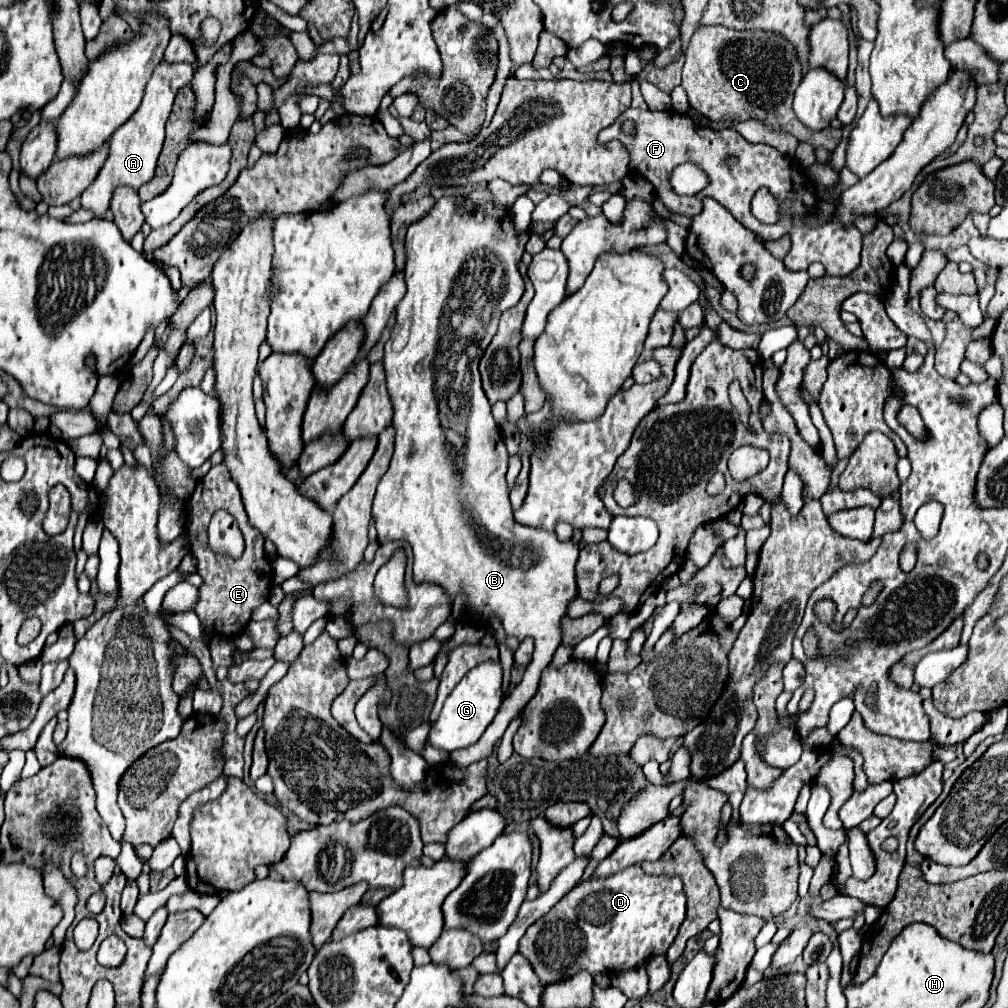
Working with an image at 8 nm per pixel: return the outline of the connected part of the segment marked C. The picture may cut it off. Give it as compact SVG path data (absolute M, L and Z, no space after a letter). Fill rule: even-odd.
M698 26L684 56L686 64L682 70L682 88L688 94L690 106L702 116L710 116L712 122L734 124L756 118L778 132L788 132L800 142L808 142L814 148L822 146L828 152L832 152L842 140L840 128L812 132L810 140L810 130L796 118L792 110L792 96L802 78L800 64L794 46L782 36L760 30L738 32L722 26Z

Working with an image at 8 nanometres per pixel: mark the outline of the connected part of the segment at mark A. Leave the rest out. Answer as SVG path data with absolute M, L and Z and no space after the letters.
M160 62L156 66L156 70L146 86L146 94L144 94L140 108L130 116L130 120L126 124L122 124L112 134L112 138L108 142L108 158L106 158L104 166L100 168L94 182L80 196L82 208L90 210L96 220L104 218L106 210L110 208L110 198L118 186L130 186L130 188L138 190L142 184L146 184L154 178L156 160L158 160L158 154L160 154L160 148L164 142L164 124L172 110L174 96L180 86L191 82L193 75L193 66L184 62L182 64Z

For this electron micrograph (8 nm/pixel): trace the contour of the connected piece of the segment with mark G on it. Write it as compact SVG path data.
M482 662L474 666L446 698L438 720L432 724L428 742L440 750L446 748L458 750L478 742L488 724L492 722L492 718L496 716L500 702L502 702L502 666L498 662Z

